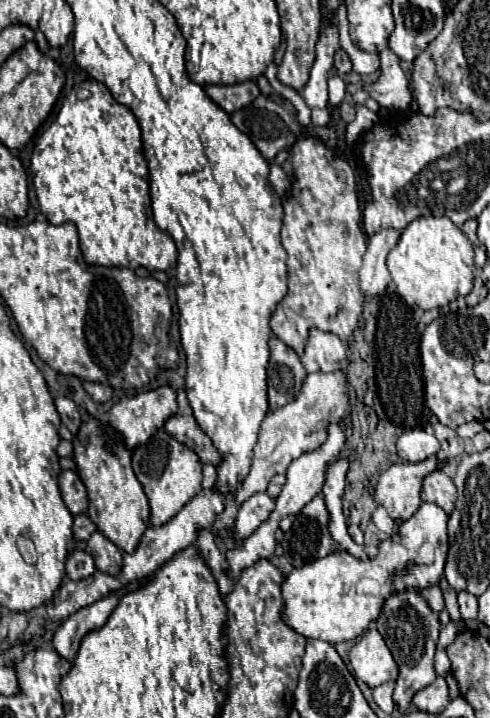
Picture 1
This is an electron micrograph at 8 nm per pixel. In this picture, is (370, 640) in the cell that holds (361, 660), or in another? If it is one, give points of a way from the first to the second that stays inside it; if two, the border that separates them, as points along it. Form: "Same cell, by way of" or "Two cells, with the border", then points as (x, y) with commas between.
Same cell, by way of (370, 655)

